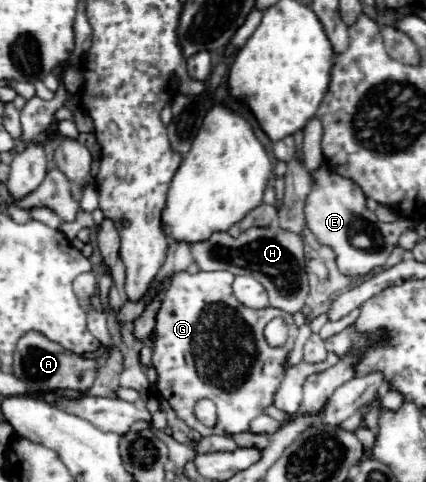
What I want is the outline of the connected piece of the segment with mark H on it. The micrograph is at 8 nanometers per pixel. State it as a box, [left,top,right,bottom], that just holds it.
[190,228,308,312]

